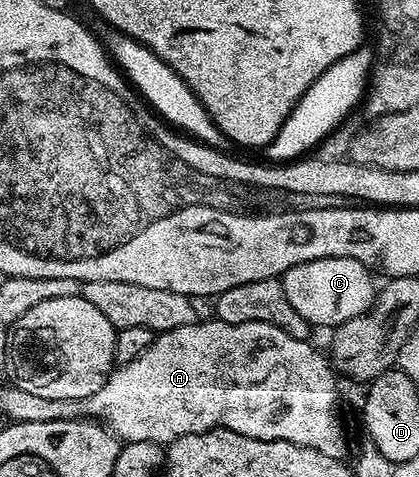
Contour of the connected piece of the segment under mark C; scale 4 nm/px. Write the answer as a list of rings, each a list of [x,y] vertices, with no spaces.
[[[332,257],[331,259],[313,259],[307,263],[288,269],[281,276],[284,293],[288,293],[288,301],[292,301],[292,309],[304,317],[315,328],[339,327],[352,317],[360,317],[369,311],[376,298],[375,276],[371,268],[360,261],[348,257]]]

